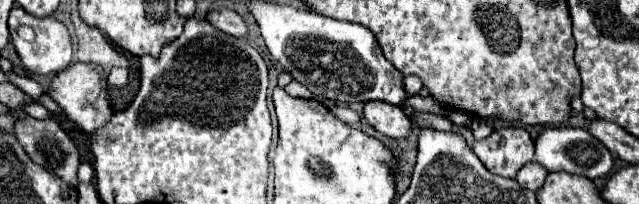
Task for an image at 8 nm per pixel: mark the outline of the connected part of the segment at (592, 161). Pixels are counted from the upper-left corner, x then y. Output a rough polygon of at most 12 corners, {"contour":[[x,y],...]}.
{"contour":[[544,128],[536,162],[550,172],[608,176],[614,158],[582,128]]}

